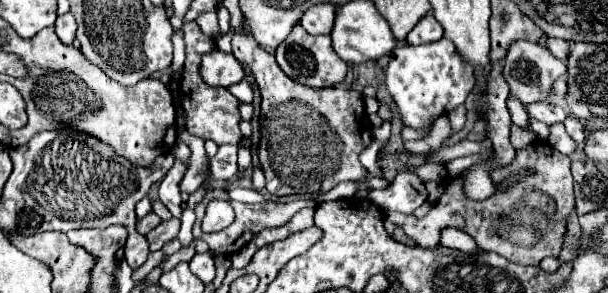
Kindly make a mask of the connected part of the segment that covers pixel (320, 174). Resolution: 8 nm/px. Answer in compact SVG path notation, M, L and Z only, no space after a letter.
M242 16L242 32L234 32L232 36L232 54L246 64L260 88L262 94L262 114L260 114L260 164L266 176L266 190L272 196L284 196L284 194L312 194L312 192L328 192L336 184L344 180L362 180L366 176L366 170L362 168L358 156L362 148L366 148L372 142L372 126L368 120L368 114L364 110L364 98L356 90L332 90L332 88L308 88L294 80L290 80L280 66L276 64L274 54L268 54L258 46L258 42L252 36L252 30L246 24L246 18Z

